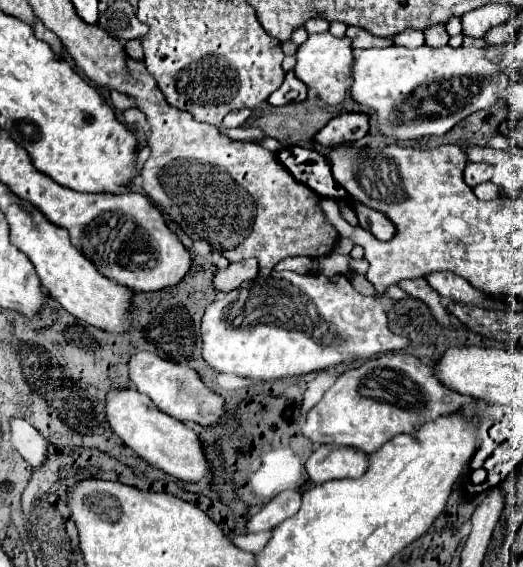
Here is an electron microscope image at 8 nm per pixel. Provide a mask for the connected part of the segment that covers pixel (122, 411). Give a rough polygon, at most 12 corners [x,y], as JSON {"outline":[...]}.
{"outline":[[112,388],[112,432],[148,464],[212,480],[192,428],[134,388]]}

